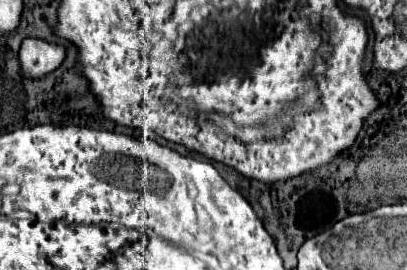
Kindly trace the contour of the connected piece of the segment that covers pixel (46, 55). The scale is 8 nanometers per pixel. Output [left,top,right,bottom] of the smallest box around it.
[19,38,65,80]

